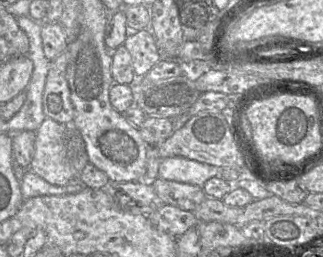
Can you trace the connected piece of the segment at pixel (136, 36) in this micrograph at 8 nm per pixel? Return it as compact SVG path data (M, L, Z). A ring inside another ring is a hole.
M149 29L131 33L124 45L131 55L136 77L143 77L160 60L159 50Z

